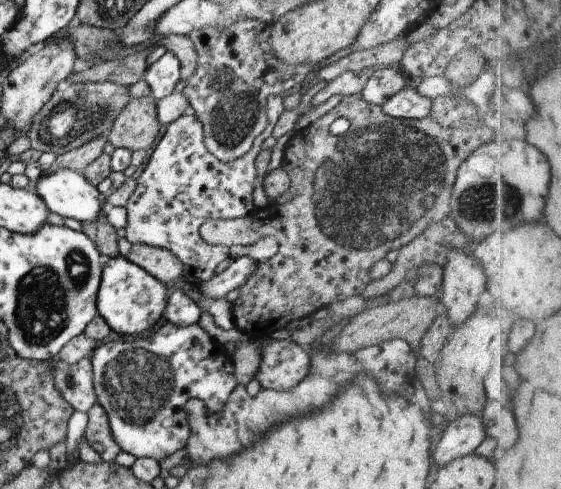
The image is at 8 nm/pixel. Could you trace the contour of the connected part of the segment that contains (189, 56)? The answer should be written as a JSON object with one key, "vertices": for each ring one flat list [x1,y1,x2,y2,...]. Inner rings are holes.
{"vertices":[[168,34,164,38,154,40,159,46,170,50,180,64,179,80,188,80,194,74,197,66,197,52,191,38,186,35]]}

